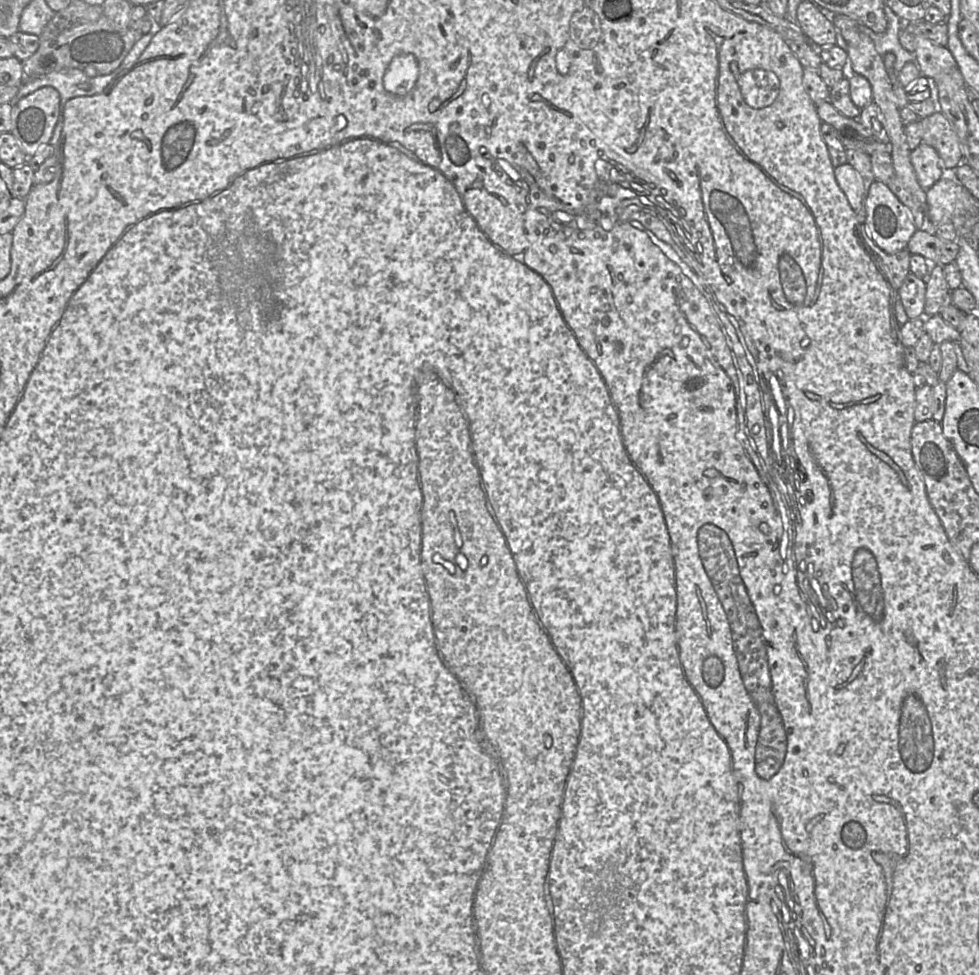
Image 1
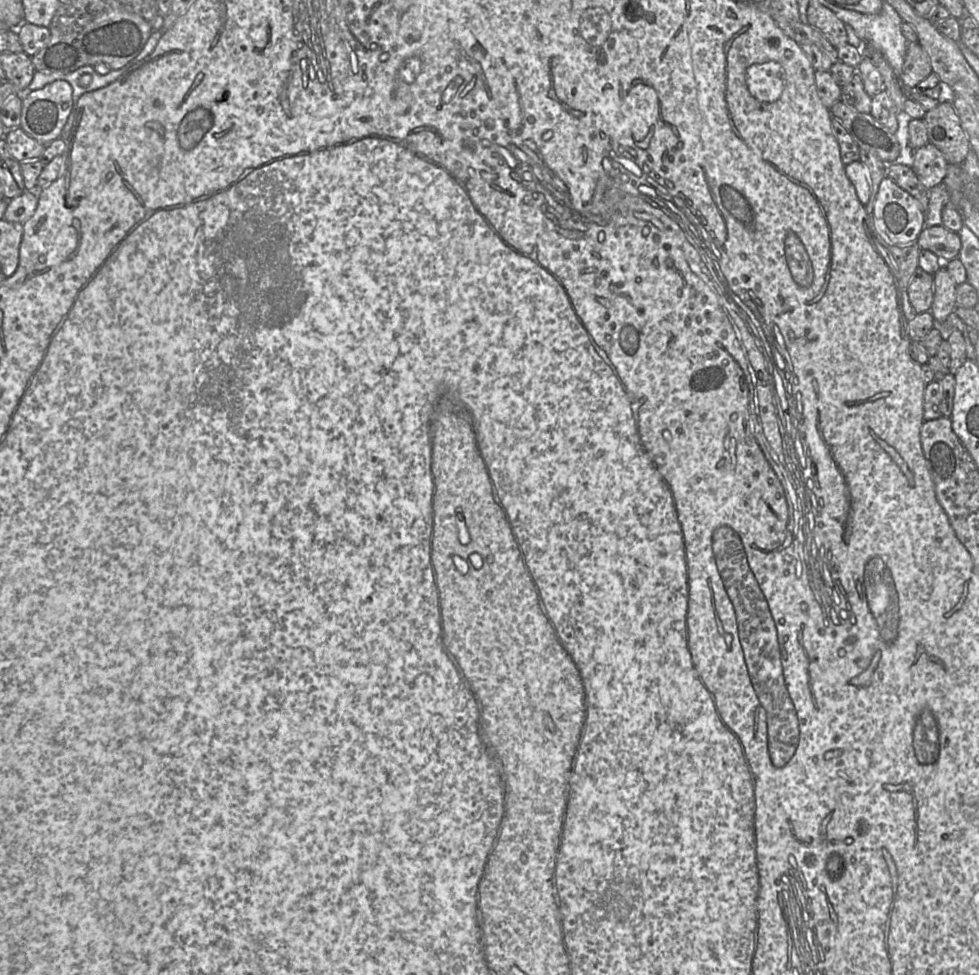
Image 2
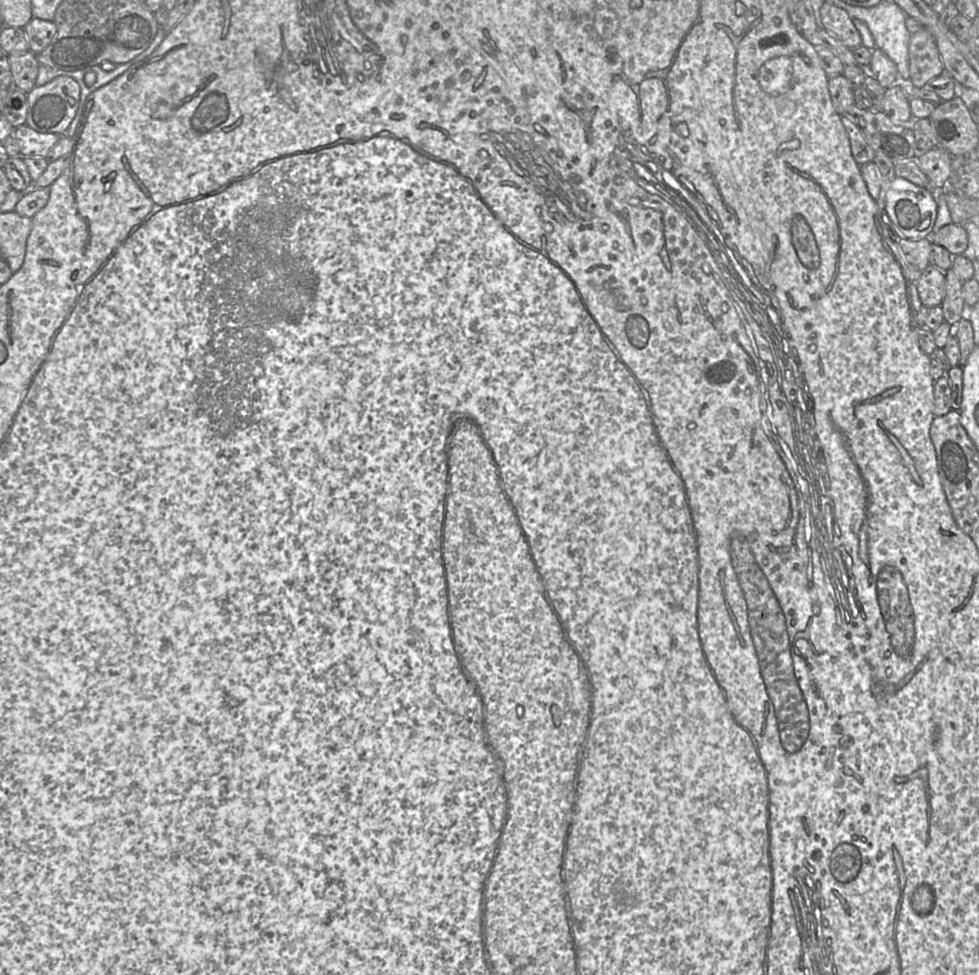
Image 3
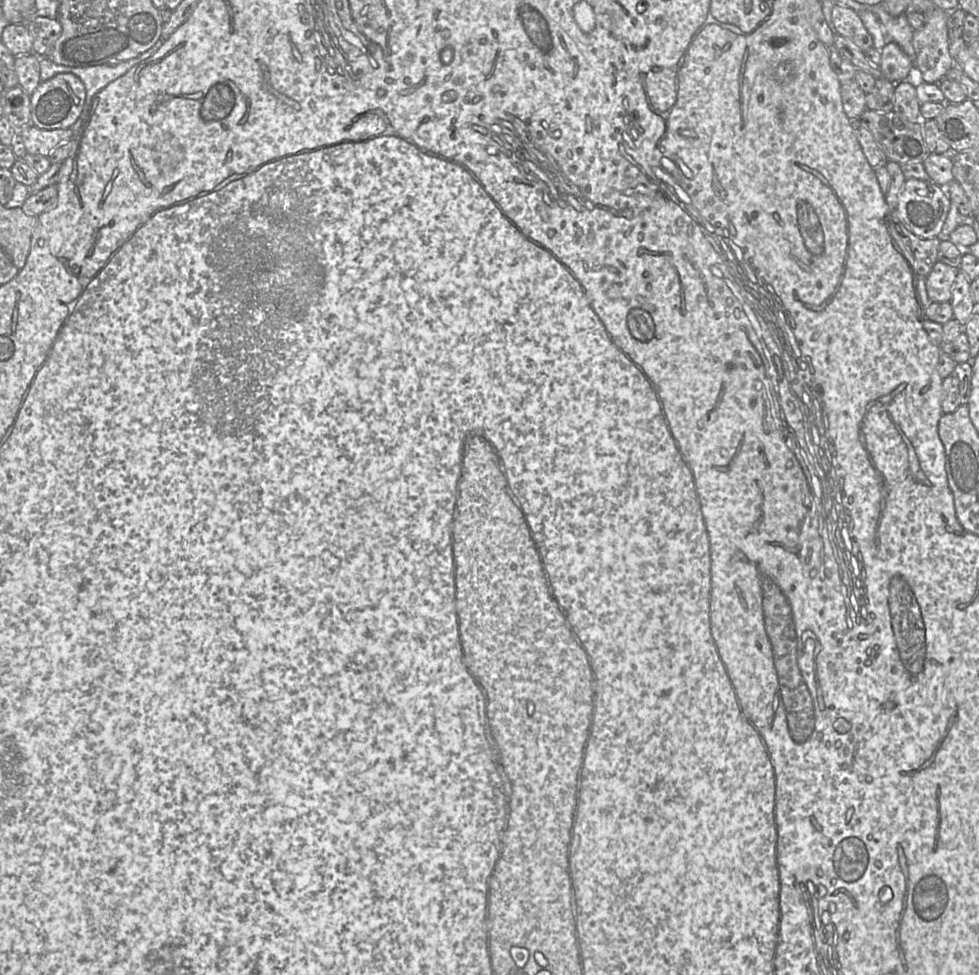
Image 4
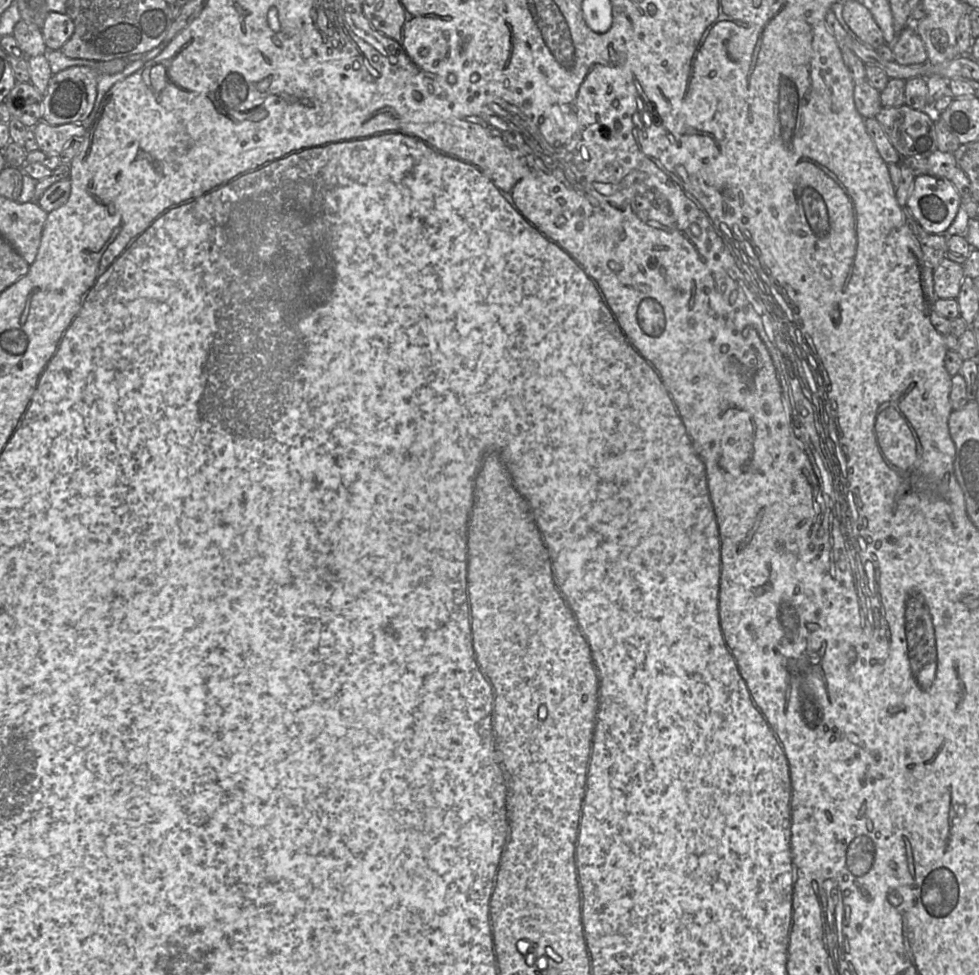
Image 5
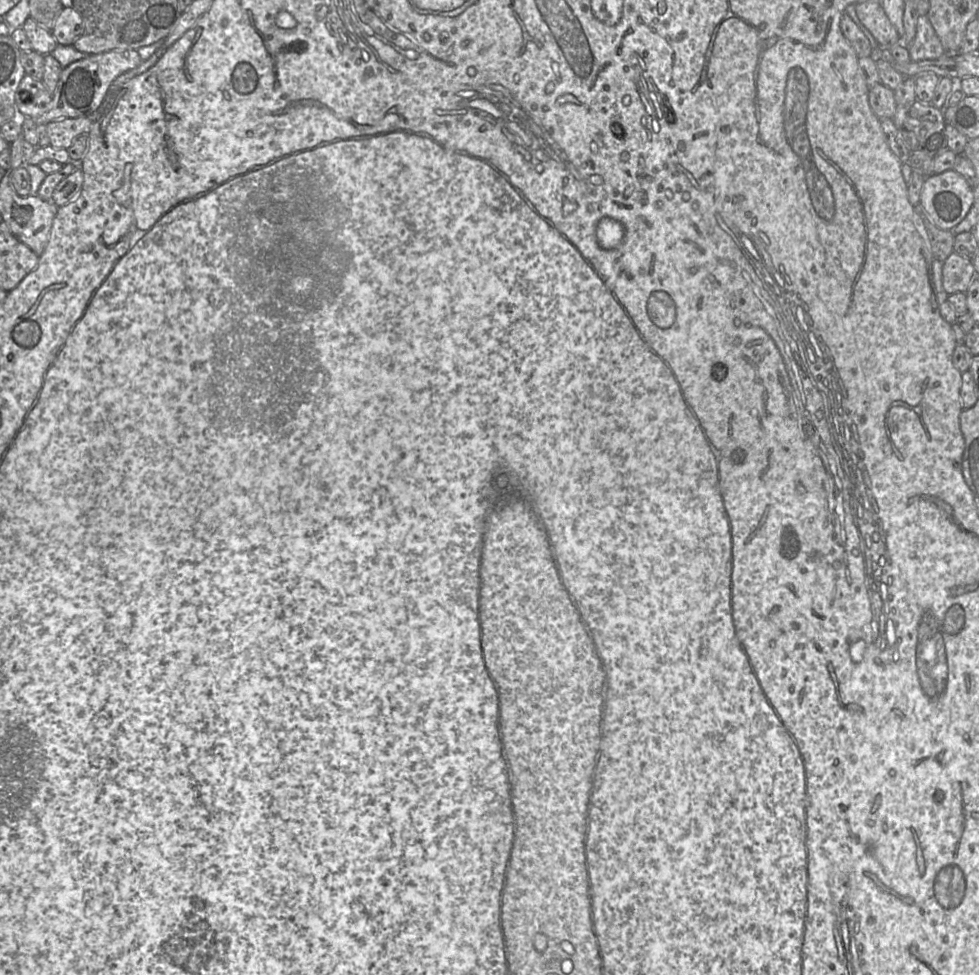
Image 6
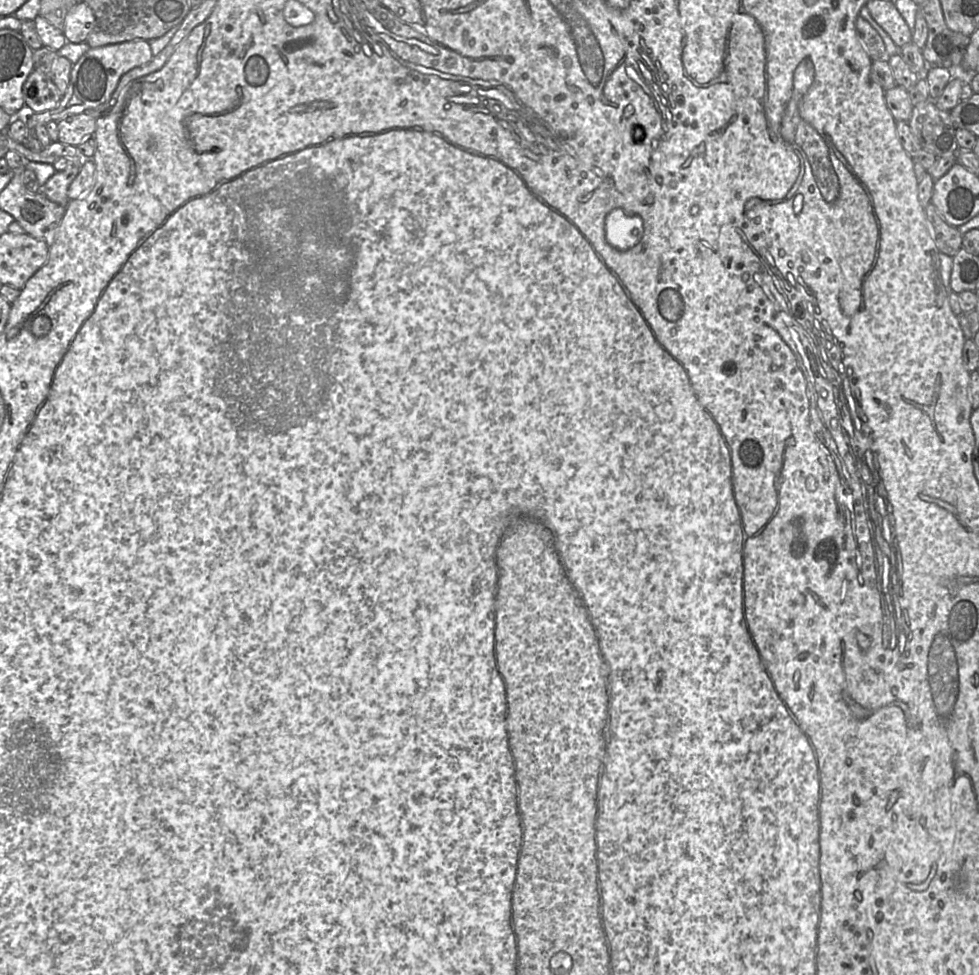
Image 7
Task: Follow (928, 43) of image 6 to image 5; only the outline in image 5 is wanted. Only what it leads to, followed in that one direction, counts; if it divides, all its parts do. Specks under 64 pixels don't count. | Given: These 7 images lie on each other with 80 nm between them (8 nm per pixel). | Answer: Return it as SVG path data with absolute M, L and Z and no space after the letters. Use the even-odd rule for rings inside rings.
M916 23L908 26L897 35L891 45L893 61L901 65L916 65L927 61L927 52L924 43L916 32Z

